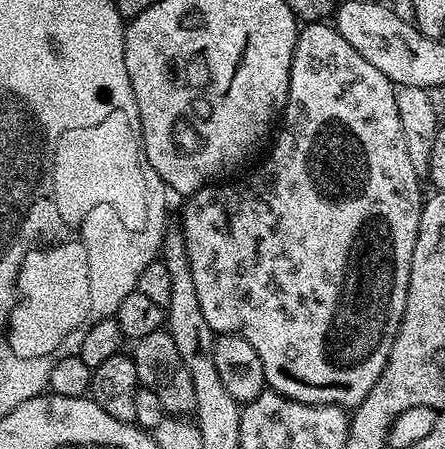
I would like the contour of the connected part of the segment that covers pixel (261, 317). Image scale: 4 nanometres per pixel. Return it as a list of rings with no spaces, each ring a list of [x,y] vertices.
[[[308,23],[299,30],[296,50],[290,67],[288,102],[284,104],[284,126],[275,134],[276,146],[268,153],[264,166],[237,185],[213,183],[191,194],[184,205],[182,232],[190,271],[194,275],[194,291],[198,291],[198,303],[202,303],[202,315],[210,323],[213,334],[237,333],[258,351],[260,366],[269,390],[296,400],[300,404],[343,405],[355,407],[370,395],[370,387],[378,383],[378,375],[388,362],[390,347],[396,342],[400,320],[406,307],[406,291],[410,279],[410,259],[414,243],[418,239],[420,222],[420,183],[422,177],[415,173],[409,152],[403,139],[402,122],[396,102],[397,86],[374,63],[366,63],[346,39],[328,23]]]

